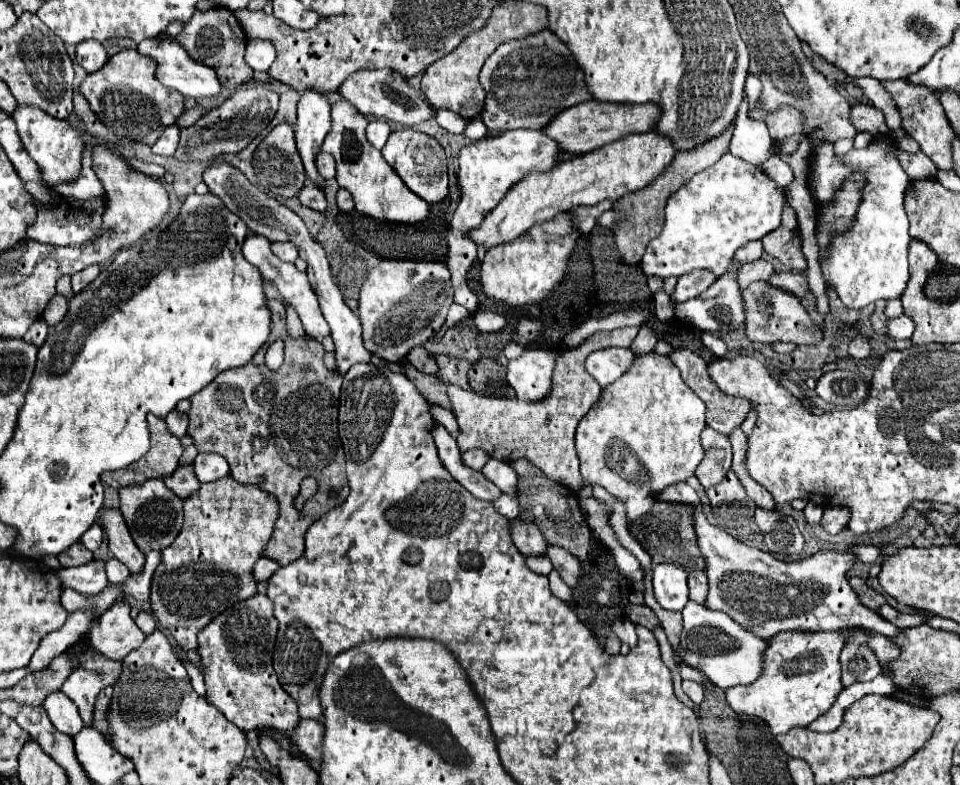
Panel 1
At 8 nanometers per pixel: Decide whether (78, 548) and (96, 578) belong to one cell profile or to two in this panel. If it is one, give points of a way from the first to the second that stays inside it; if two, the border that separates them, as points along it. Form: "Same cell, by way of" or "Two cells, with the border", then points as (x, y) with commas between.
Two cells, with the border (61, 567), (78, 567), (84, 564), (88, 564), (88, 562), (91, 562), (92, 560), (95, 560)

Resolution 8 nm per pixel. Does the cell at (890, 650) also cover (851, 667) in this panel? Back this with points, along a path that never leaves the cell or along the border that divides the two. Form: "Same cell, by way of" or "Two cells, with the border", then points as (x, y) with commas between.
Two cells, with the border (867, 631), (869, 645), (871, 645), (871, 649), (874, 651), (874, 654), (876, 654), (876, 656), (878, 657), (879, 663), (882, 664)

